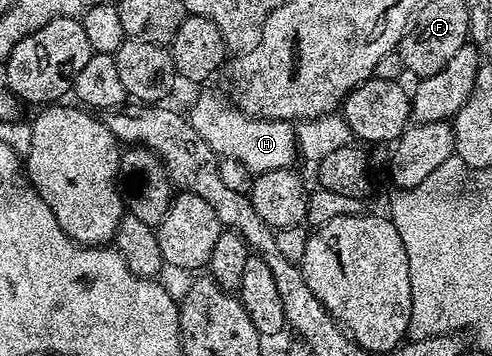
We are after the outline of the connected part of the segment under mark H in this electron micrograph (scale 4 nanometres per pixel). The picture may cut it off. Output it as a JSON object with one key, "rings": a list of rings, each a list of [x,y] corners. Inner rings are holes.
{"rings":[[[220,94],[201,95],[189,111],[193,128],[197,128],[197,136],[201,136],[201,140],[205,140],[215,154],[220,158],[241,160],[241,164],[245,164],[245,168],[249,168],[254,175],[288,168],[294,163],[291,161],[297,158],[297,143],[292,123],[272,118],[252,118]]]}

